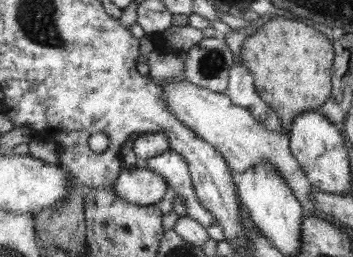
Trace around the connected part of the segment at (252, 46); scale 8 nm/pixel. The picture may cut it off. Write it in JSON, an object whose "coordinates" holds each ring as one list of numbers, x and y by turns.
{"coordinates":[[271,16,243,41,238,59,253,75,257,94,277,113,285,132,289,132,297,115,317,111,330,98,334,56,329,36,303,22]]}

